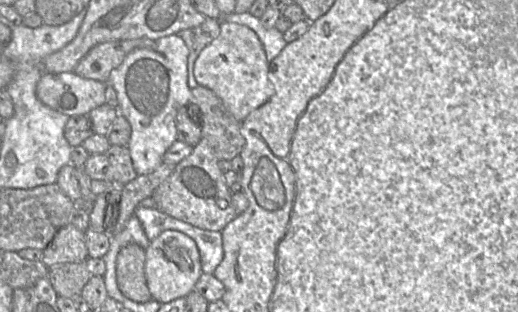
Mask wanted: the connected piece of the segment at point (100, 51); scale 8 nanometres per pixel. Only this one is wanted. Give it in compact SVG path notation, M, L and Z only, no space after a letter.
M148 38L100 43L79 61L73 72L83 78L107 83L112 70L120 66L128 53L154 44L155 40Z

